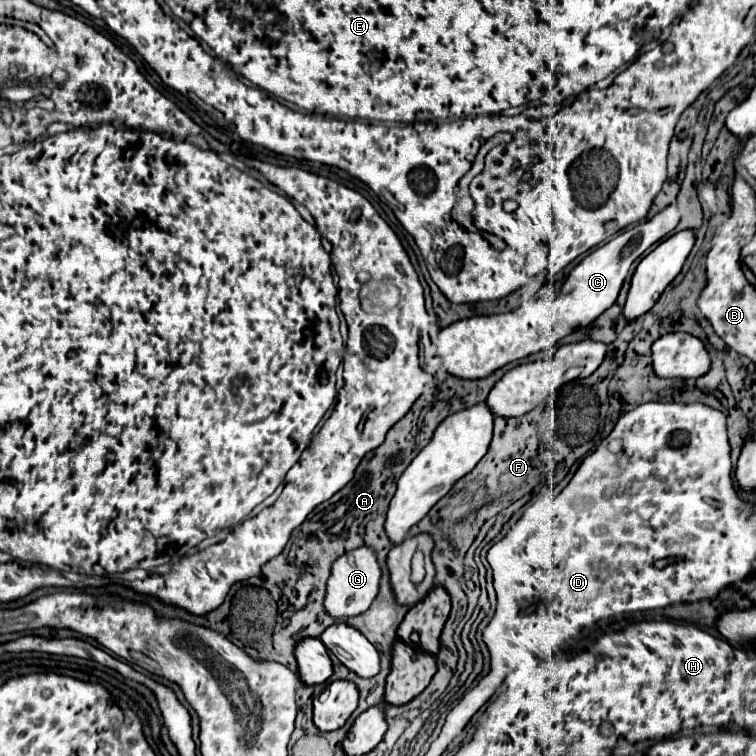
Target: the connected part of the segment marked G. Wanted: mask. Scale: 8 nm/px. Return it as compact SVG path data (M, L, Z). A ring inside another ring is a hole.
M361 546L361 548L355 548L351 552L343 554L341 558L337 558L333 562L331 578L327 580L327 594L325 594L325 602L323 602L325 612L335 620L363 614L377 596L379 578L381 578L381 568L379 568L379 564L375 560L375 552L371 548Z

